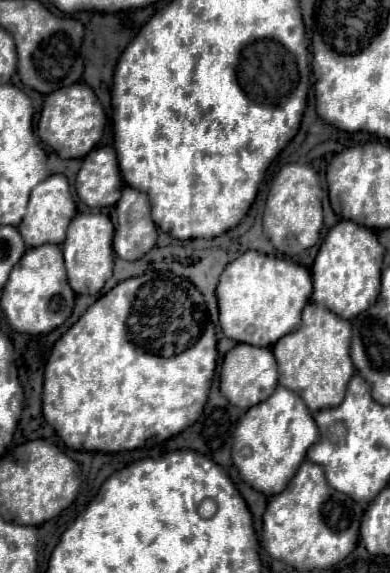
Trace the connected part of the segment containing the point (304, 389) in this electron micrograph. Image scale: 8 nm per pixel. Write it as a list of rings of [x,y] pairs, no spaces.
[[[315,303],[303,309],[303,323],[291,335],[285,335],[273,345],[273,353],[279,365],[279,385],[295,391],[317,413],[325,407],[337,407],[343,401],[349,379],[353,377],[353,363],[349,357],[351,323],[339,319],[333,311],[327,311]]]

